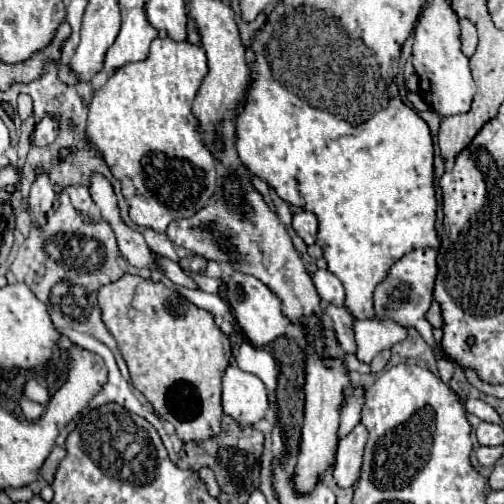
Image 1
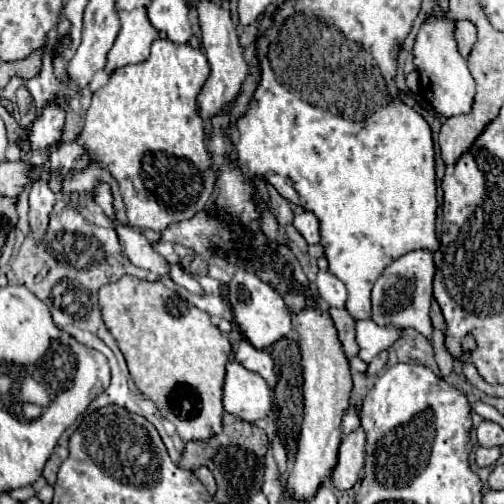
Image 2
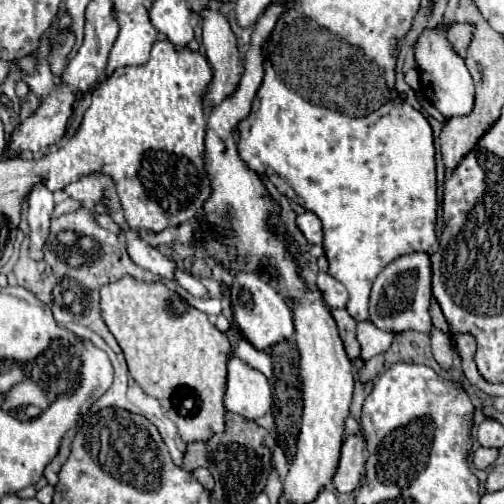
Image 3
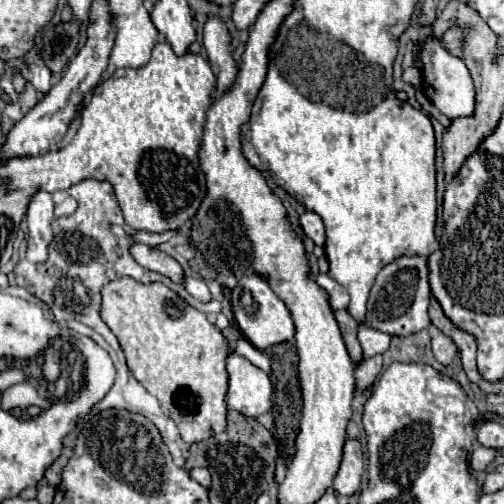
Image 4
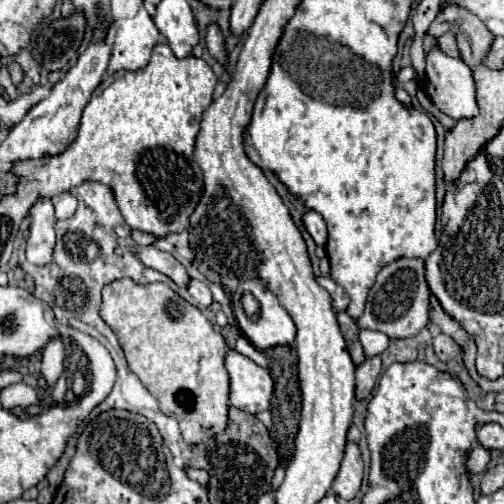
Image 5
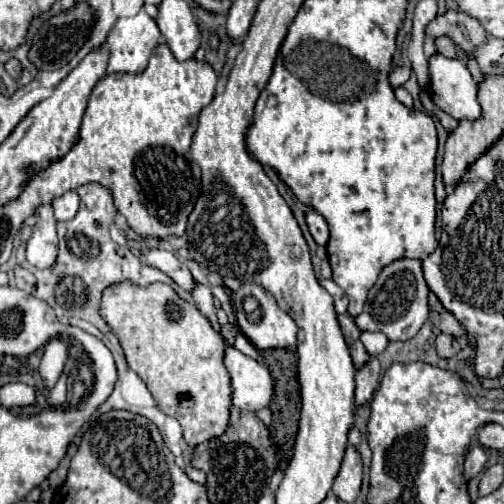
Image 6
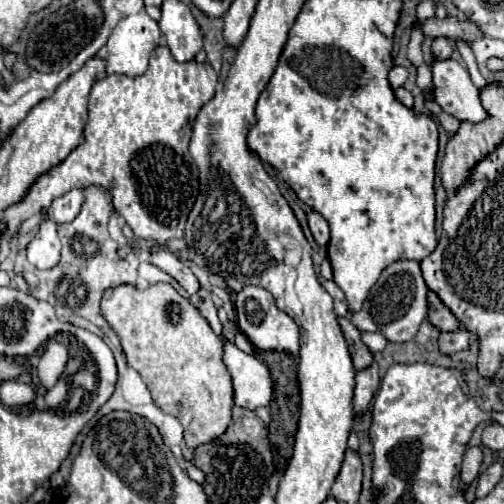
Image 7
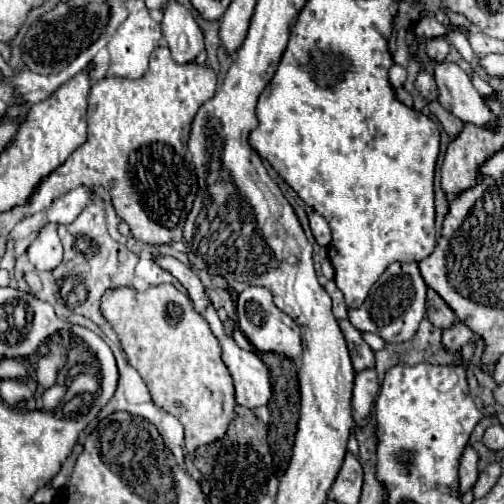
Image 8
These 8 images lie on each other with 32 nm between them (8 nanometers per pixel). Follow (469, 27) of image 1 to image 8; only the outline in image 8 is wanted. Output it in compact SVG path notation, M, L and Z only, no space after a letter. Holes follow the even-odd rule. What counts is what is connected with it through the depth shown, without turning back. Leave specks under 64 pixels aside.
M434 38L434 40L430 40L430 42L426 44L426 54L428 54L428 58L434 60L434 62L442 62L442 60L446 58L448 50L450 50L448 42L444 42L444 40L440 40L440 38Z

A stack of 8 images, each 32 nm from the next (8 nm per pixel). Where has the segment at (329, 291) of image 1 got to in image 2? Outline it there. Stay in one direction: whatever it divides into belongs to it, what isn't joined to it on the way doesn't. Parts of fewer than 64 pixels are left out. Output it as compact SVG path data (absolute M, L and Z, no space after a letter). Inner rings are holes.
M318 272L318 278L316 278L316 286L318 286L318 292L320 292L320 298L326 302L326 306L336 306L336 308L344 308L346 304L346 288L344 284L332 276L330 272Z

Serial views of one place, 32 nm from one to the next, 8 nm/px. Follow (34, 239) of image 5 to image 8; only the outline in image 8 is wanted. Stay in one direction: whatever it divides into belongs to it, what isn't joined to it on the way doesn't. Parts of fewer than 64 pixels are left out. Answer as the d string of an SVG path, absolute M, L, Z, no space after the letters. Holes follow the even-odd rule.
M46 224L38 238L28 248L28 258L38 270L54 270L62 262L62 244L56 234L56 224Z

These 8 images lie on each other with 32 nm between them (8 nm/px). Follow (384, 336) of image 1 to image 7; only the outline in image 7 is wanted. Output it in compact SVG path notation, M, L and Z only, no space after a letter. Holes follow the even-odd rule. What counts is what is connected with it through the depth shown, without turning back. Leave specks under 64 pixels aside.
M364 332L364 334L362 334L362 340L364 340L364 344L370 348L372 354L384 350L386 344L388 344L388 342L384 340L384 336L380 336L380 334L376 334L376 332Z

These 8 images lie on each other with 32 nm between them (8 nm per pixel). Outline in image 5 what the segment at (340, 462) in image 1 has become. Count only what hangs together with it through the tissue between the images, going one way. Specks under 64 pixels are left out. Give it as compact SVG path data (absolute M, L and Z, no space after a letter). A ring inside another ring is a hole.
M348 442L346 452L344 452L344 460L342 460L338 476L334 478L332 490L344 500L352 500L360 490L362 472L364 472L364 464L362 464L360 448L358 448L358 444Z

